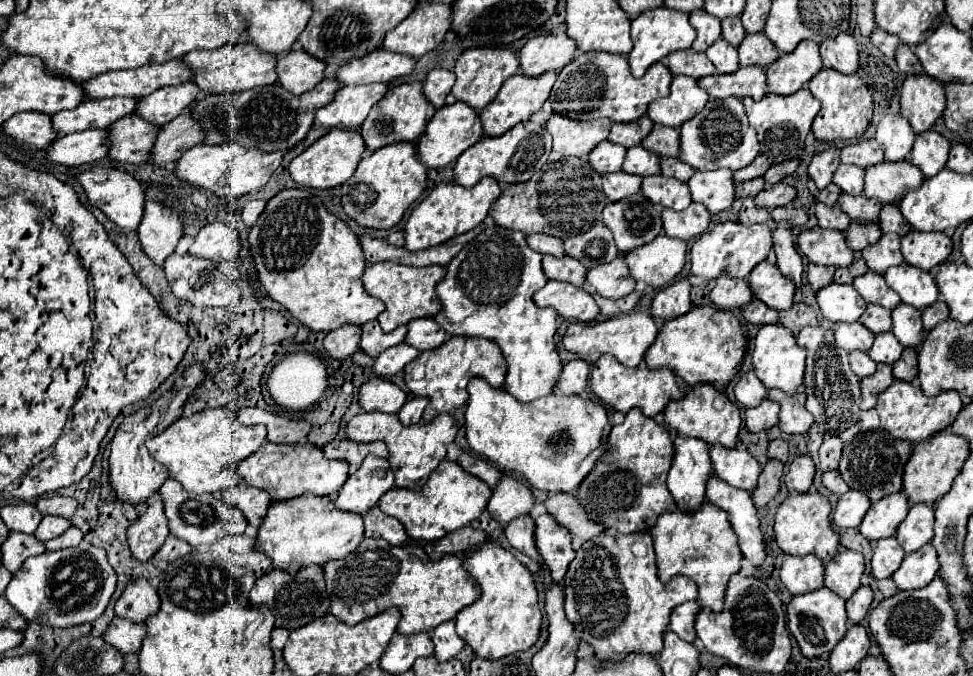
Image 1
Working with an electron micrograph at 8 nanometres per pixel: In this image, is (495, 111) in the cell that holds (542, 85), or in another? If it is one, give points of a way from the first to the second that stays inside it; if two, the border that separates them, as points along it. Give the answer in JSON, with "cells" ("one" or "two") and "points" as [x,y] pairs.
{"cells":"one","points":[[520,96]]}

